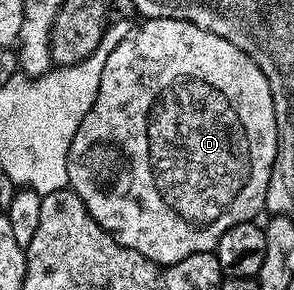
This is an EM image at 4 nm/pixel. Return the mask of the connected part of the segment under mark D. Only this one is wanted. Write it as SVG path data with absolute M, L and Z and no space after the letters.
M149 18L140 21L140 23L140 26L136 25L129 32L129 36L125 36L125 40L121 40L121 44L117 44L117 48L113 48L113 52L109 52L109 60L105 60L105 72L101 72L101 84L97 88L97 100L93 100L93 108L89 108L89 112L79 122L77 132L73 136L73 144L69 144L67 185L74 190L77 196L81 196L89 216L93 216L93 220L97 220L97 224L101 224L101 228L105 228L105 232L112 234L121 245L125 248L133 248L133 252L141 252L141 256L153 260L159 266L172 266L194 254L212 253L215 245L221 240L221 236L225 236L225 232L229 232L229 228L242 222L258 219L260 217L258 214L264 213L267 204L269 176L277 152L277 120L273 112L273 92L269 92L269 80L265 80L265 72L261 72L261 68L257 68L257 64L253 64L253 60L249 56L245 56L245 52L241 52L241 48L237 48L237 44L229 44L229 40L221 40L221 36L213 36L213 32L205 32L205 28L197 28L197 24L189 24L185 20L177 20L176 18Z

